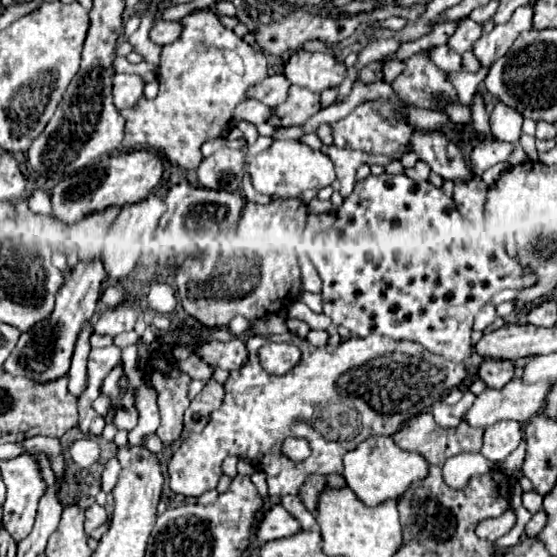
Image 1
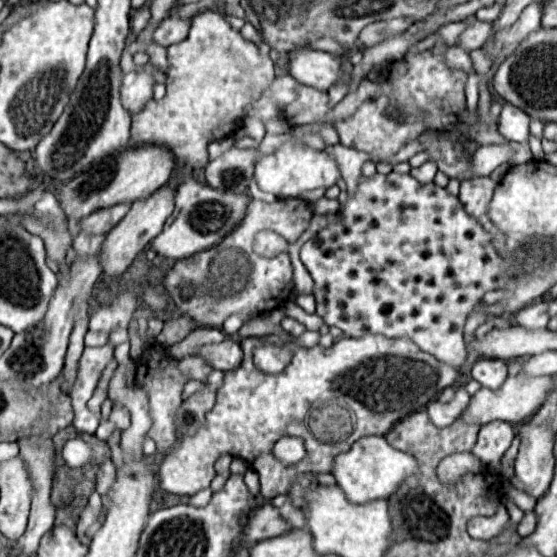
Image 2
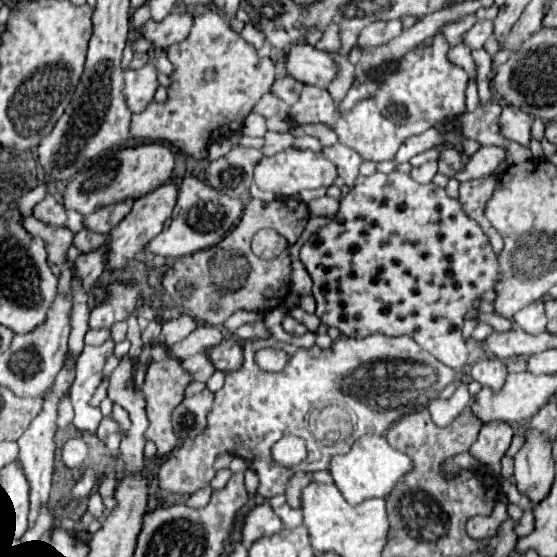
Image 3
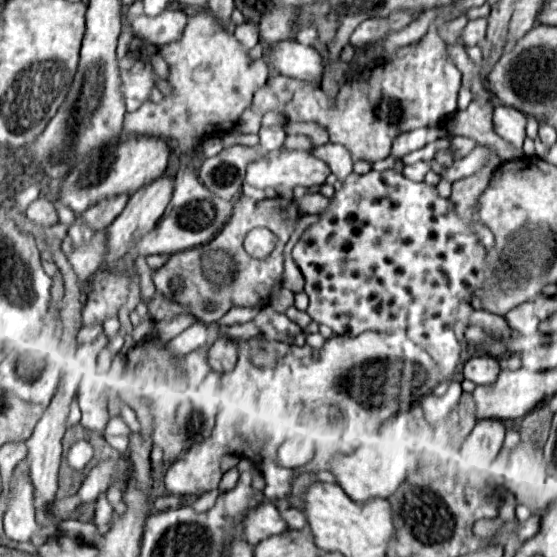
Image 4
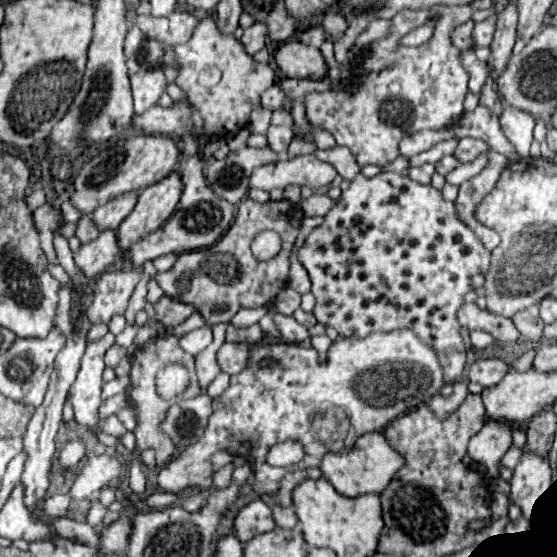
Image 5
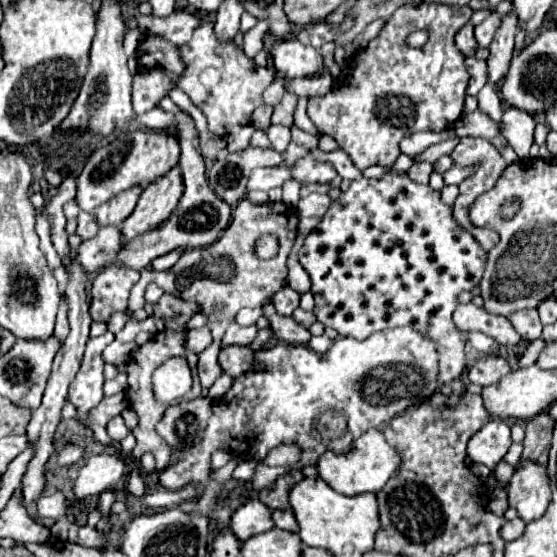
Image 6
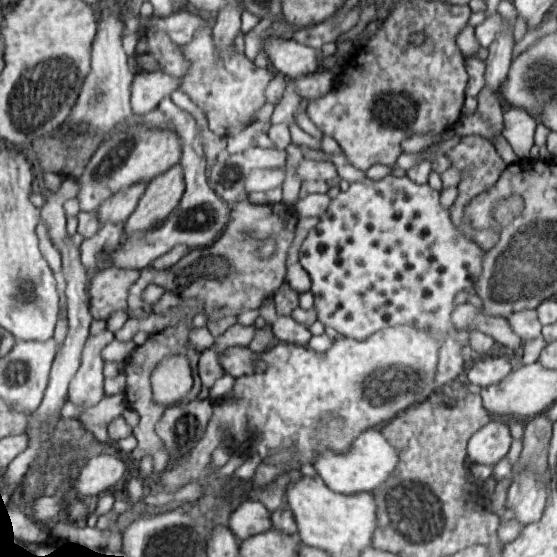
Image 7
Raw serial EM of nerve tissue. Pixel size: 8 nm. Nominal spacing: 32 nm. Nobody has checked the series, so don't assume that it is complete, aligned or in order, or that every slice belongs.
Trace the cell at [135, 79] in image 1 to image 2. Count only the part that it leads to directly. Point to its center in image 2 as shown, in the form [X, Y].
[137, 89]

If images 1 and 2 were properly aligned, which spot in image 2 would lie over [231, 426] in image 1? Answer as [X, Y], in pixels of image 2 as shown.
[224, 426]

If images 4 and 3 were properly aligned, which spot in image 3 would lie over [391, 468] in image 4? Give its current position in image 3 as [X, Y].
[384, 467]

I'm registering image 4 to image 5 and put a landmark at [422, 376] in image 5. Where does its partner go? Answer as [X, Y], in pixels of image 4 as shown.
[415, 374]

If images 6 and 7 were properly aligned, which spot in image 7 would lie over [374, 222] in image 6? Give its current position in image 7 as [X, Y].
[374, 222]

